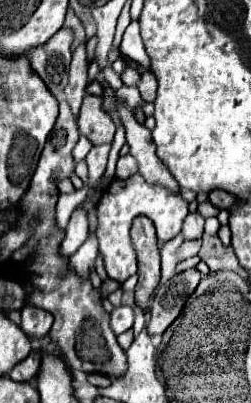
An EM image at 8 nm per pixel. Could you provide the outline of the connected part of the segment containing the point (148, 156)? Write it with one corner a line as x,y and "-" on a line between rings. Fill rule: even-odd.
105,82
105,94
103,94
103,108
107,112
117,112
119,122
125,126
127,132
127,144
131,146
131,156
137,160
139,164
139,174
151,184
151,186
163,186
171,192
179,194
179,184
177,180
171,176
169,168
161,162
161,158
157,156
157,148
155,142
151,138
151,130
147,130
145,126
141,126
135,116
115,100
115,90
111,90

